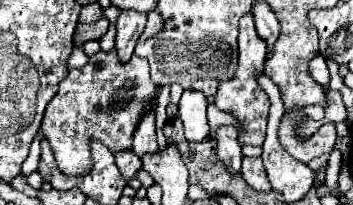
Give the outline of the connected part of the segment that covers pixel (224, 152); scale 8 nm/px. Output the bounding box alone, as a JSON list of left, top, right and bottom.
[215,125,241,173]

